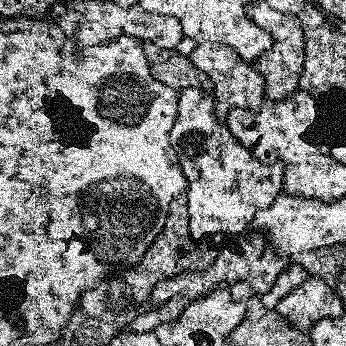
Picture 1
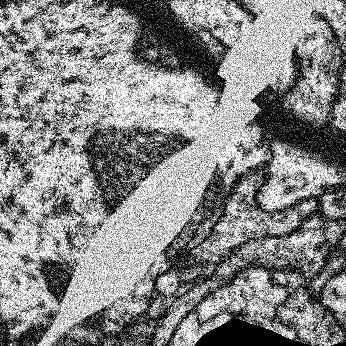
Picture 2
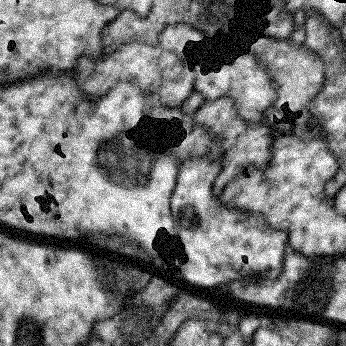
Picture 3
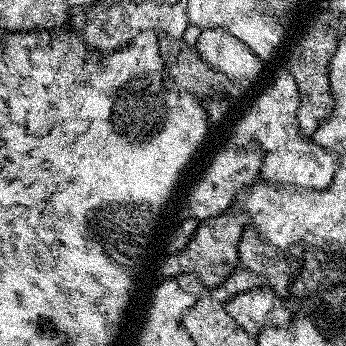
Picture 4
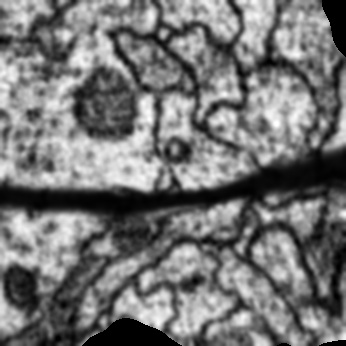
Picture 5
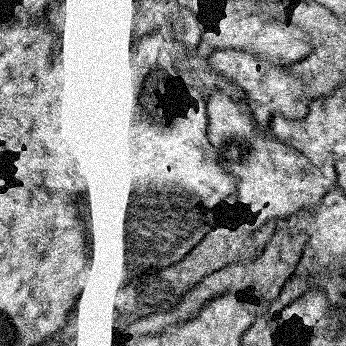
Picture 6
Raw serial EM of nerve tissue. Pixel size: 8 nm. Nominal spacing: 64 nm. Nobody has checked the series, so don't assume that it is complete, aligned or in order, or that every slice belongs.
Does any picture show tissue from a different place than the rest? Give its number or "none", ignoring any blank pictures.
none

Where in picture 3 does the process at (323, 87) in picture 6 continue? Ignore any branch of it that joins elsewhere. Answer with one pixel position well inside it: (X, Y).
(298, 76)

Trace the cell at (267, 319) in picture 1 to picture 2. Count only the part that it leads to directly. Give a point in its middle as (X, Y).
(314, 324)

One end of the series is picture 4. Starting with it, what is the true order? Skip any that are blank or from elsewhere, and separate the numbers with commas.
4, 1, 6, 2, 5, 3

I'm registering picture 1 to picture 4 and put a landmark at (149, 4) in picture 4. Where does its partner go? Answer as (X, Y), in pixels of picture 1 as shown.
(135, 8)

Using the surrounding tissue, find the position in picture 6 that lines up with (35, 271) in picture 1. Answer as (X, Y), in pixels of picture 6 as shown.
(30, 278)

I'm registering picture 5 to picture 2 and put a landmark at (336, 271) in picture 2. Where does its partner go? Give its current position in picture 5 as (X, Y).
(258, 227)

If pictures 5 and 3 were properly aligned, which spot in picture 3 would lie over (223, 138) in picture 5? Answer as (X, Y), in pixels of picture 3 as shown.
(239, 202)

